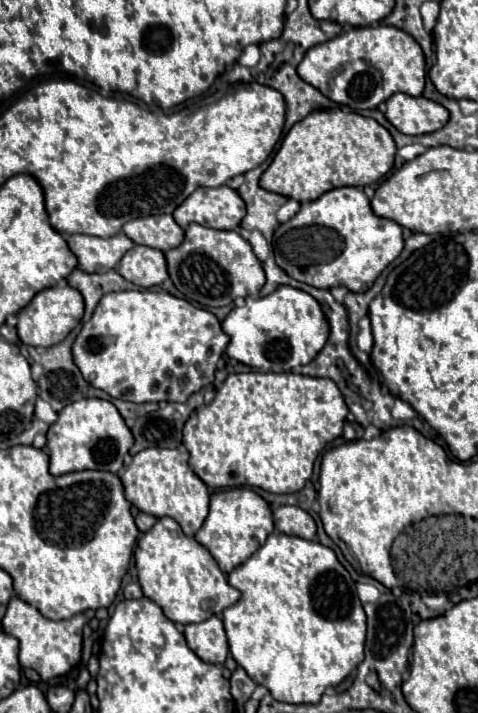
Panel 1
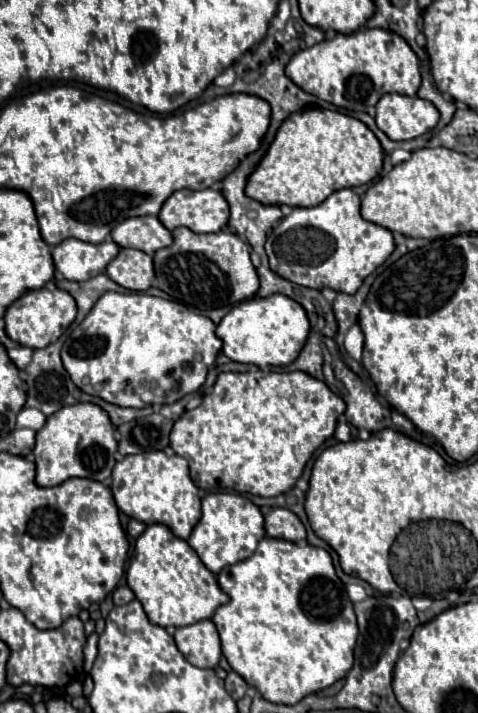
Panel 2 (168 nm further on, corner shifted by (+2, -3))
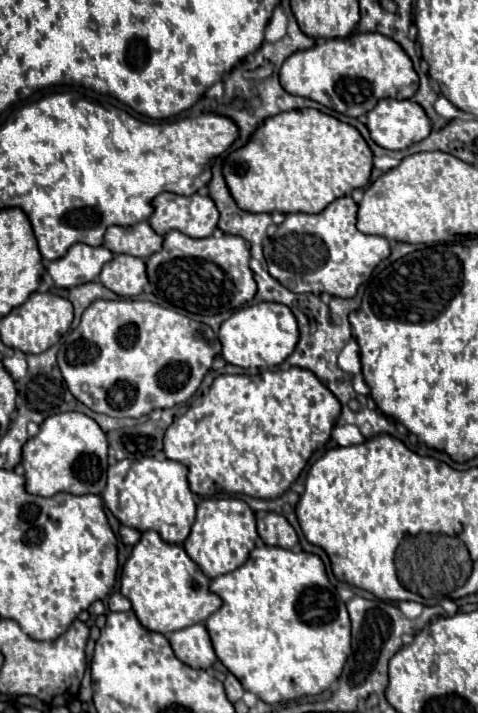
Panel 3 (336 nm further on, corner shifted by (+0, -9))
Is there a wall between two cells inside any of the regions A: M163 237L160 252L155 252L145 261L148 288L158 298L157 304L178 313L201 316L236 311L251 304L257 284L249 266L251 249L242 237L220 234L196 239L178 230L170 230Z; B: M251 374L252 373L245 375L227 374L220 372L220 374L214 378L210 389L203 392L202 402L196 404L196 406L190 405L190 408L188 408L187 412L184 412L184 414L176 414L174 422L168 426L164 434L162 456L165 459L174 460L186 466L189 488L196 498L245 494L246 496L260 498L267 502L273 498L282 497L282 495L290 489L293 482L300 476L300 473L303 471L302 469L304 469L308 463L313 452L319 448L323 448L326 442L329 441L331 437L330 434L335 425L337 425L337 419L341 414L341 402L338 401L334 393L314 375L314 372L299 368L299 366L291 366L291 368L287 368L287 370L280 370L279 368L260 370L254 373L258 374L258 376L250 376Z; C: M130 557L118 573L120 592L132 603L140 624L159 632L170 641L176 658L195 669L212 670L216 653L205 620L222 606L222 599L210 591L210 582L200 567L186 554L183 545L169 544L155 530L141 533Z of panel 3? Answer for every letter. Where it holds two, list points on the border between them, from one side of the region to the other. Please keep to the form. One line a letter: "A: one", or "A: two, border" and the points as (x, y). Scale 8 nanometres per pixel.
A: one
B: one
C: two, border (204, 623), (192, 623), (176, 629), (166, 636)

